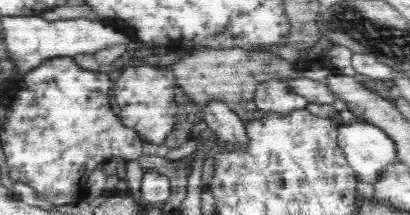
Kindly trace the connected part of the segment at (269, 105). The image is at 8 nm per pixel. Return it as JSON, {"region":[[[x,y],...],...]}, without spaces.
{"region":[[[290,79],[266,80],[256,89],[253,100],[259,113],[269,112],[287,115],[302,110],[309,103],[307,98],[298,96],[290,89]]]}

